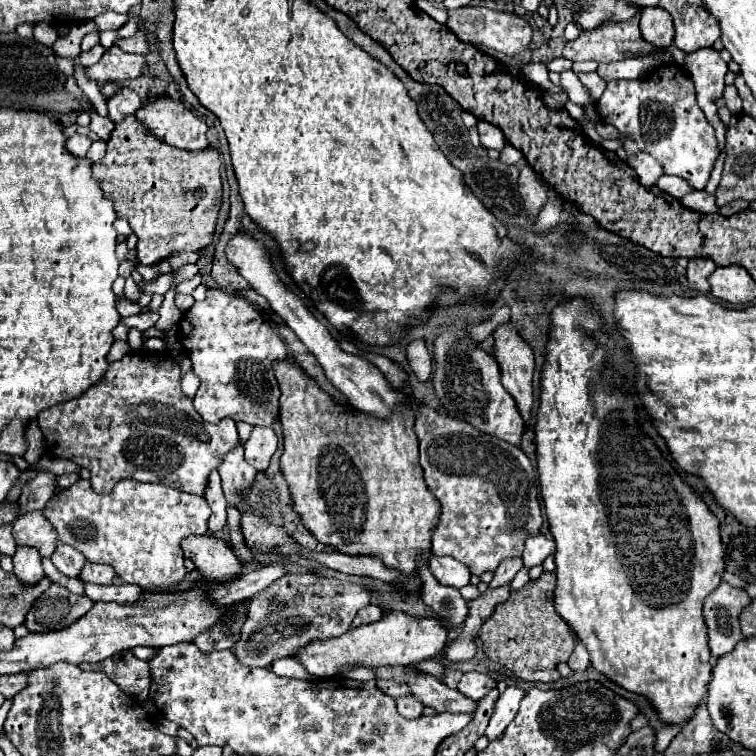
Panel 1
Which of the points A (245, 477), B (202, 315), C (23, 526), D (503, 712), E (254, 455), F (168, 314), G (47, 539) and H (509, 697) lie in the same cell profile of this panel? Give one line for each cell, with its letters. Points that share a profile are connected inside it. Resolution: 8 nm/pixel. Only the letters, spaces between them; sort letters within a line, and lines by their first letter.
A
B
C G
D H
E
F

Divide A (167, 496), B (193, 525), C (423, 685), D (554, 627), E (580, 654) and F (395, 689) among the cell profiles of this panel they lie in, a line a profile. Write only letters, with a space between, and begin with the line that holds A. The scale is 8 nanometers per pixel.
A B
C
D
E
F

